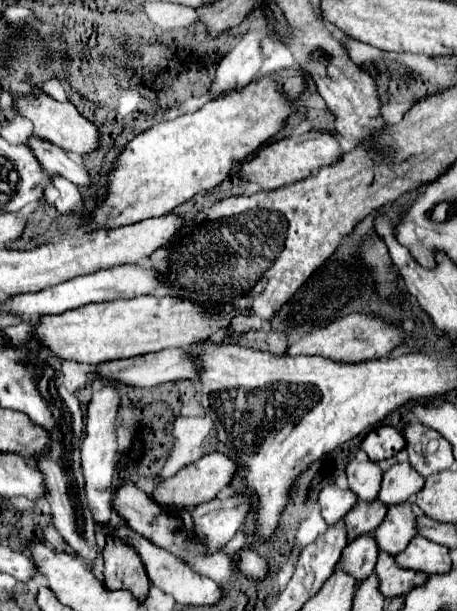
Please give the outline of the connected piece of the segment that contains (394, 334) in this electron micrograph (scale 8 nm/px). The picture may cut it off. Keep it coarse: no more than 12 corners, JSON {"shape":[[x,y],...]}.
{"shape":[[352,313],[290,343],[286,355],[364,363],[406,333]]}

